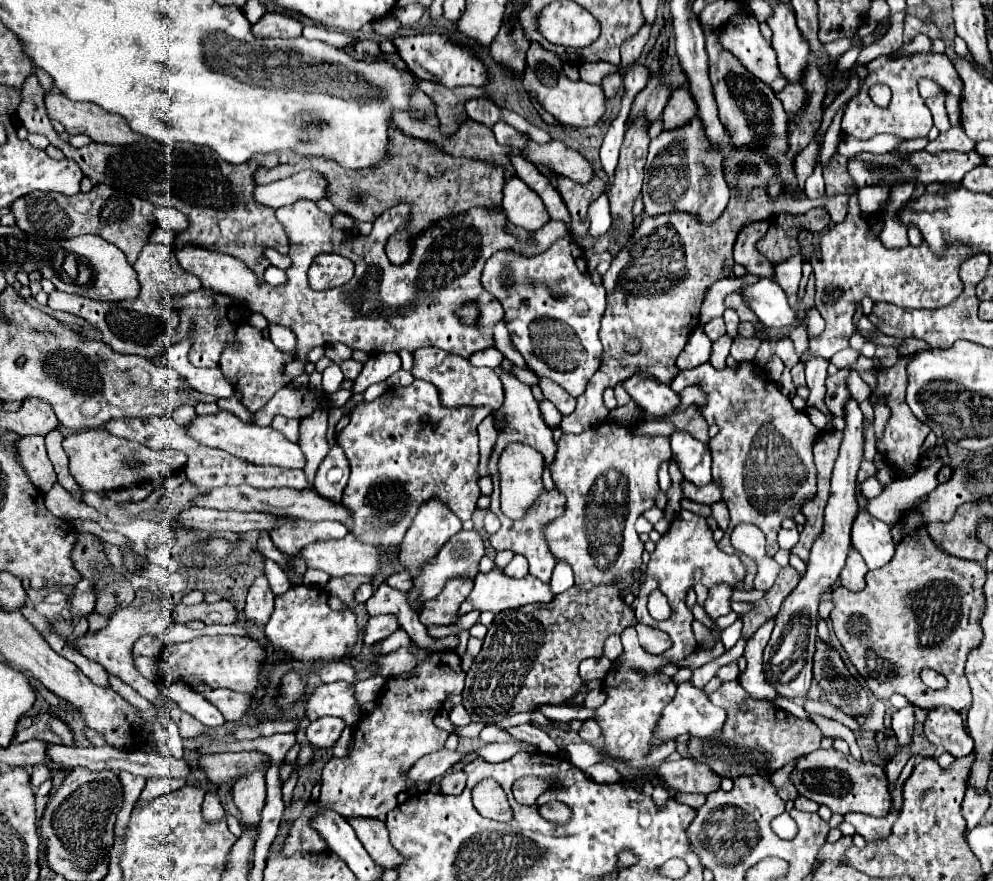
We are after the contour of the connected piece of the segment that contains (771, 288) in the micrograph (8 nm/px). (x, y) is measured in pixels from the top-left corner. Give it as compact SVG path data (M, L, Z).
M761 278L749 286L743 286L737 290L737 294L749 304L749 308L767 328L783 328L795 325L797 321L800 324L796 313L789 308L781 286L769 278Z

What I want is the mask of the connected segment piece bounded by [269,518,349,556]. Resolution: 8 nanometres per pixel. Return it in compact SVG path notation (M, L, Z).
M291 518L291 522L281 524L273 530L269 530L271 540L279 550L283 550L289 556L297 556L299 550L315 540L329 540L329 538L341 538L349 530L341 522L305 522Z

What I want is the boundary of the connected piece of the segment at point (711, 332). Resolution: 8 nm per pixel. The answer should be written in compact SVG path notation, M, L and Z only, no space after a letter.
M723 316L711 318L711 320L705 324L705 332L707 332L707 336L709 336L713 342L719 340L719 338L725 334L725 322L723 322Z

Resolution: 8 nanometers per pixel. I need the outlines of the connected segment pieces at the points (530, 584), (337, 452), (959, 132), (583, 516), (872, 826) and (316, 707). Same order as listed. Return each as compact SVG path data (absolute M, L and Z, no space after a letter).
M493 566L491 572L487 572L487 574L479 572L479 574L477 574L477 578L475 578L475 586L473 586L471 594L467 596L467 600L461 604L461 608L459 608L457 614L461 616L461 614L467 614L467 612L471 612L471 610L479 610L479 612L487 612L487 610L489 610L489 612L497 614L497 612L501 612L501 610L519 608L519 606L533 604L533 602L541 602L541 604L545 604L545 602L549 602L551 598L553 598L553 592L551 592L549 584L543 584L543 582L537 580L535 576L527 574L525 578L517 580L517 578L507 576L507 574L503 572L503 568Z
M335 444L323 464L319 466L319 472L315 476L315 490L323 496L331 496L331 500L341 500L343 488L349 478L349 464L343 454L343 450Z
M951 128L945 134L939 134L937 140L927 144L927 152L941 152L941 150L955 150L955 152L971 152L975 148L975 142L967 138L963 128Z
M601 422L597 428L591 428L581 434L563 434L559 440L557 456L551 464L551 476L557 480L557 488L565 494L565 510L561 516L543 526L545 540L553 556L571 564L575 572L575 584L583 590L591 590L597 584L617 580L621 590L627 590L633 584L631 570L641 568L643 542L635 530L635 520L641 512L655 506L655 496L659 492L657 472L663 462L671 458L669 438L665 436L637 436L631 430L617 426L615 422Z
M891 808L891 812L887 812L887 816L879 816L879 818L857 814L857 812L845 814L845 820L851 822L855 826L855 832L861 834L867 842L887 840L891 826L895 824L897 818L899 818L899 810L895 810L895 808Z
M347 682L321 684L305 700L305 716L309 720L317 720L321 716L337 716L351 726L359 714L361 710L353 698L353 686Z

